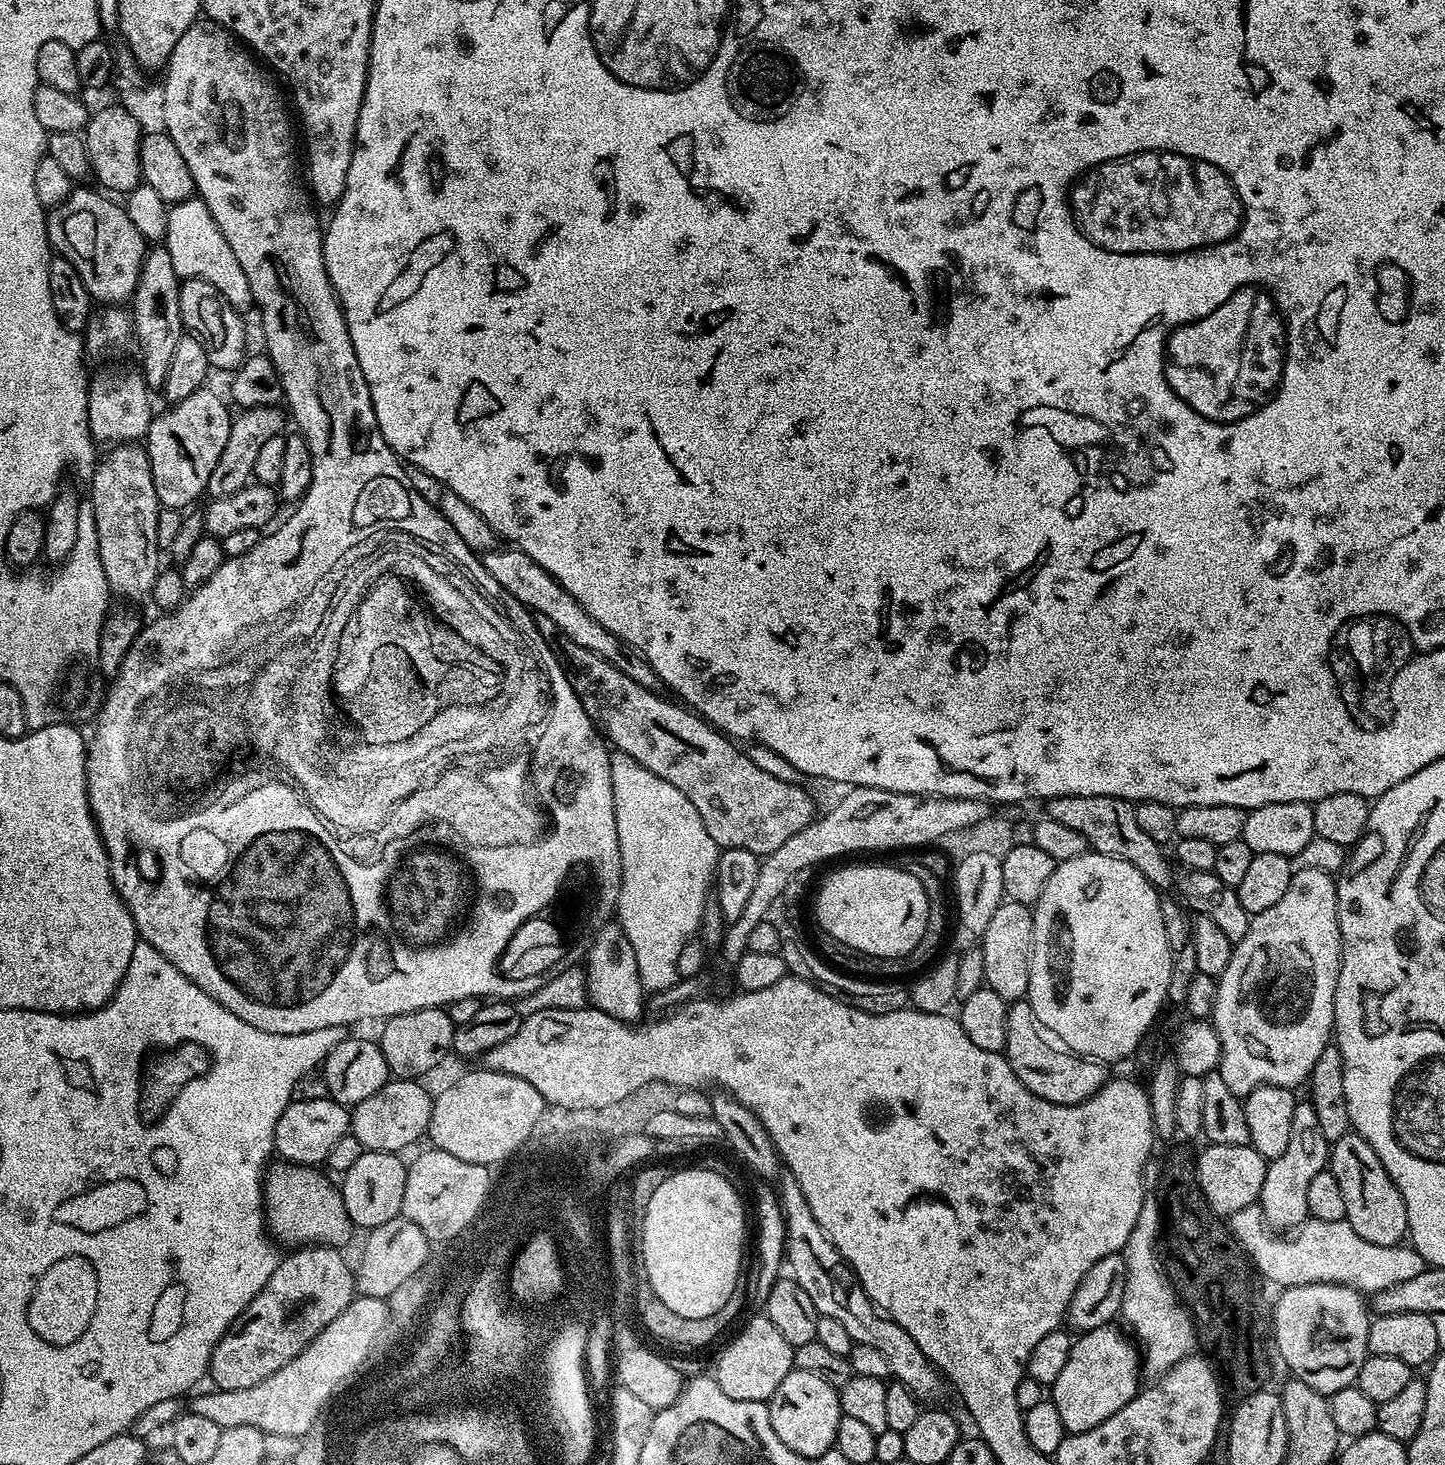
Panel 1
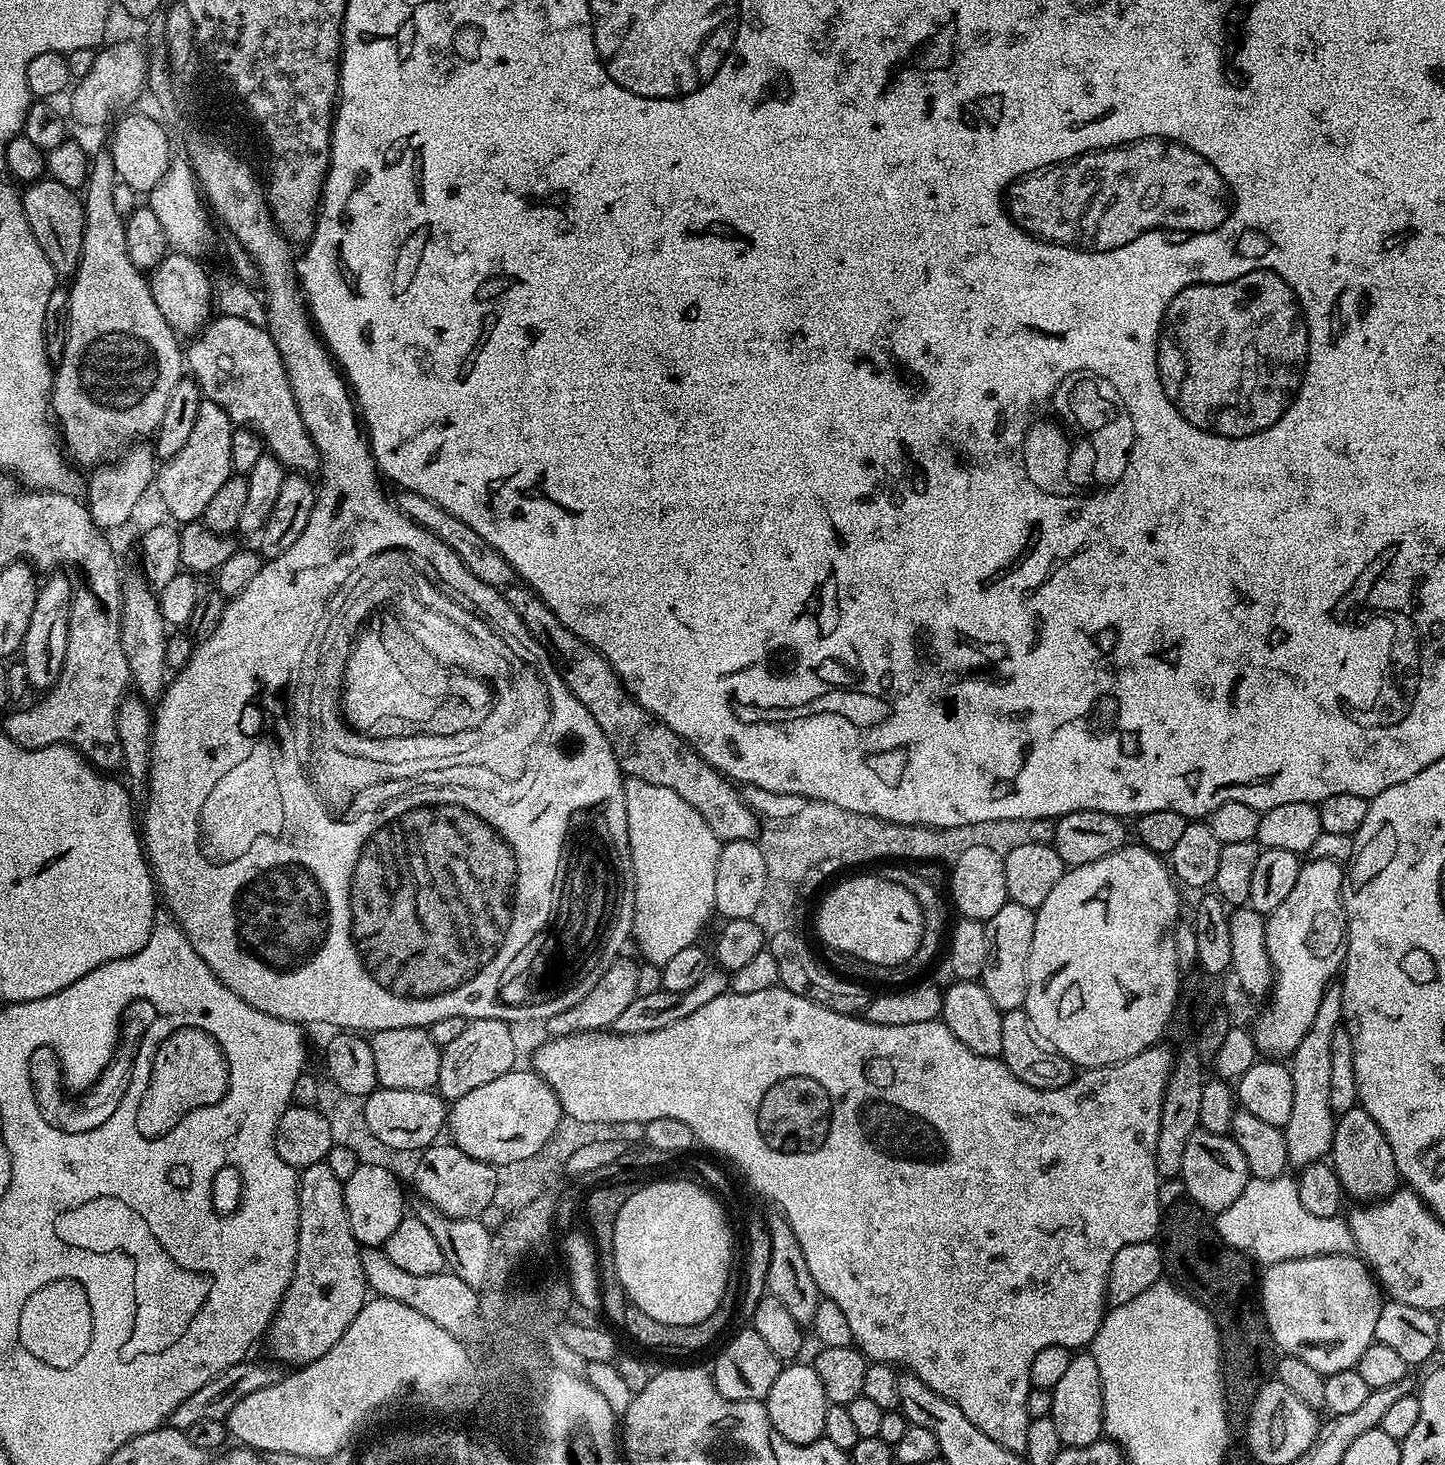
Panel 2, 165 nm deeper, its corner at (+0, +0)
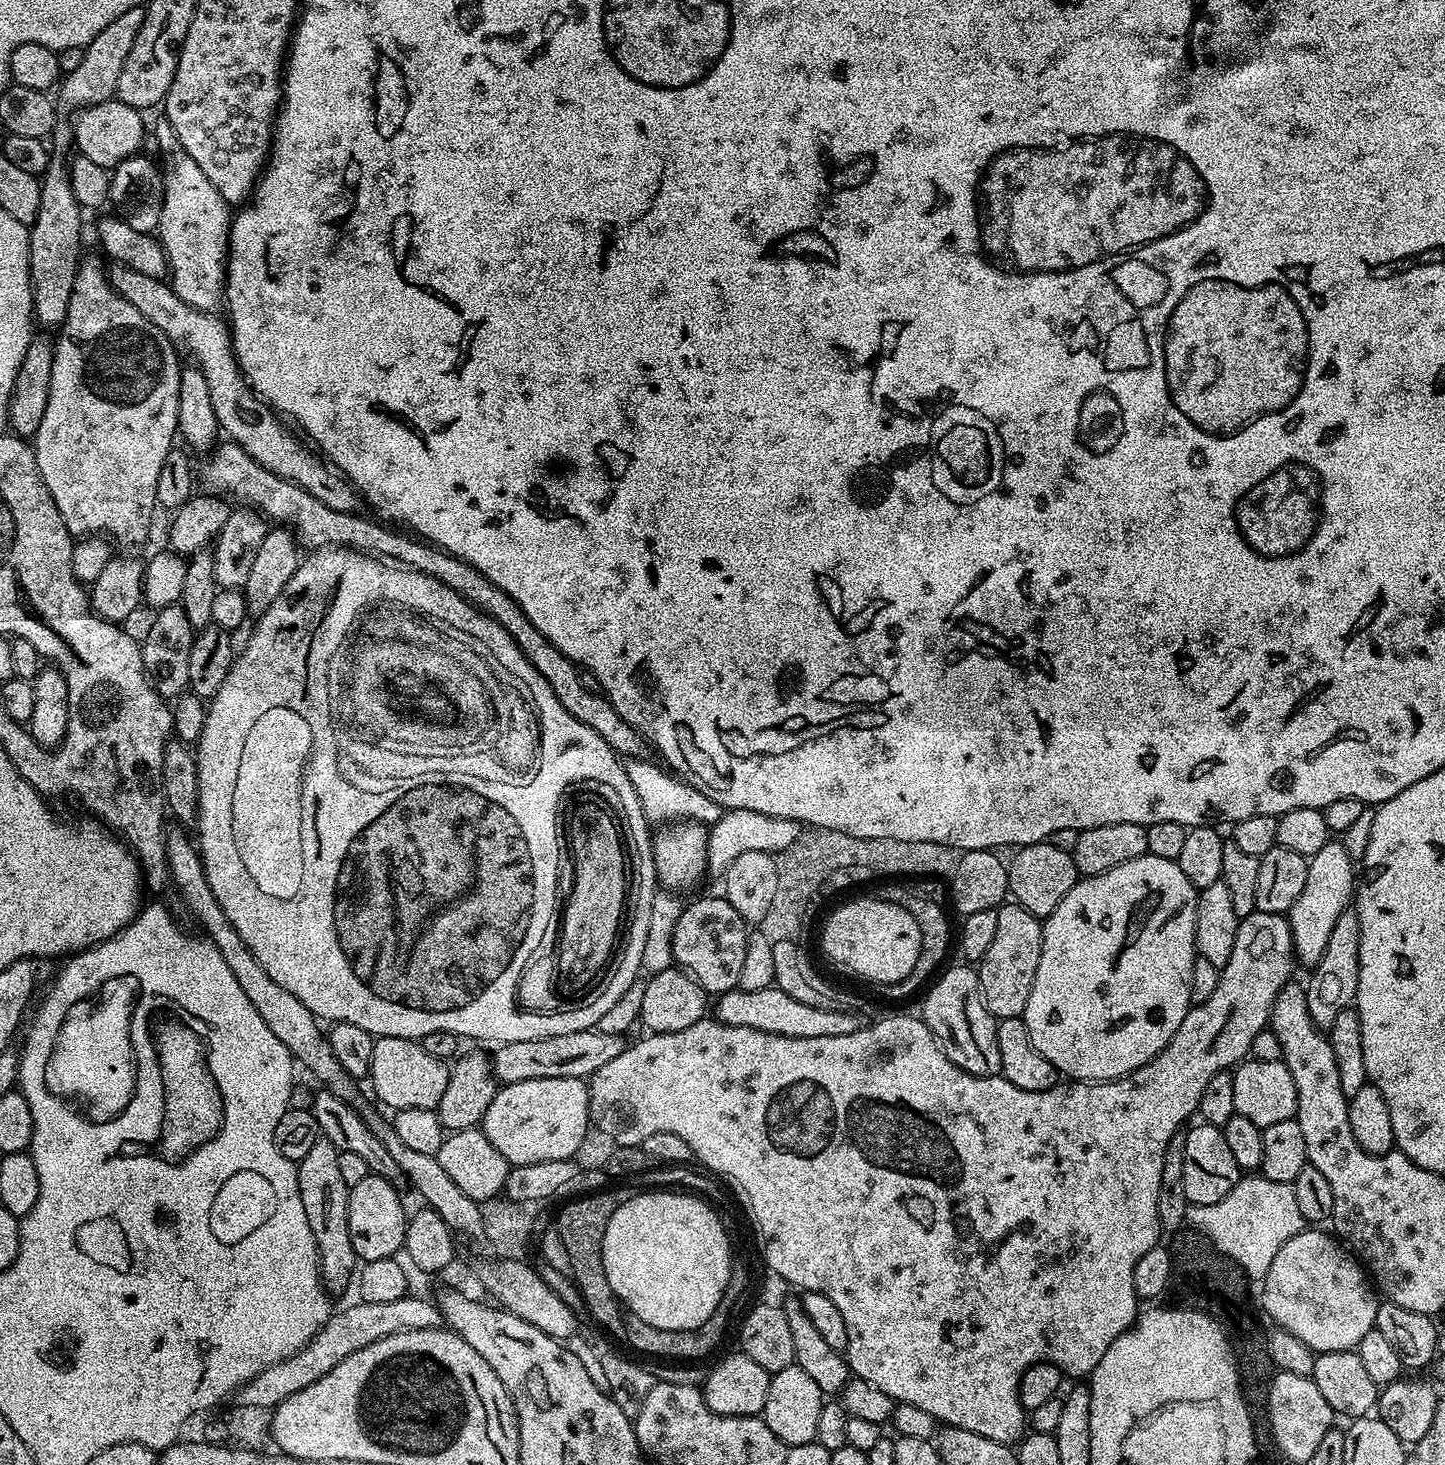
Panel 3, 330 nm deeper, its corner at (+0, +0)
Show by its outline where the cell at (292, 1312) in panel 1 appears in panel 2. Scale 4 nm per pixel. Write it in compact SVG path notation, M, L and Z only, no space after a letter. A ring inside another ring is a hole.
M321 1162L303 1169L299 1173L300 1181L300 1213L298 1214L298 1254L290 1286L284 1292L284 1299L276 1307L276 1315L272 1317L266 1333L268 1348L272 1351L271 1359L281 1365L303 1366L311 1360L322 1358L342 1334L358 1318L358 1310L362 1310L370 1289L362 1274L361 1245L357 1244L350 1230L350 1222L346 1214L344 1201L344 1181L334 1178L327 1162Z

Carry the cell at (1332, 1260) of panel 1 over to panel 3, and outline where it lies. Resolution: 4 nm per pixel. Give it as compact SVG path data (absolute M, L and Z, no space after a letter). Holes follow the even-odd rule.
M1263 1174L1241 1175L1234 1190L1230 1190L1226 1198L1195 1205L1194 1210L1189 1211L1187 1223L1195 1231L1209 1236L1214 1246L1229 1256L1252 1282L1263 1282L1278 1250L1282 1250L1282 1246L1286 1246L1294 1234L1306 1228L1292 1185L1270 1182L1270 1178Z

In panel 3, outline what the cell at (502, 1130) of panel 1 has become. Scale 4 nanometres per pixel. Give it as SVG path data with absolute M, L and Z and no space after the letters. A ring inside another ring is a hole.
M534 1078L505 1084L490 1102L482 1130L509 1165L571 1160L590 1131L587 1083L578 1078Z

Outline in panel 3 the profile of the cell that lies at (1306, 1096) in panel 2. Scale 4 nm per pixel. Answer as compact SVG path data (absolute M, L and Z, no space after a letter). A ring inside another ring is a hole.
M1349 906L1342 914L1338 914L1338 922L1334 922L1334 930L1330 930L1330 942L1326 942L1322 958L1311 969L1312 977L1306 980L1306 1010L1321 1030L1332 1029L1338 1014L1353 1007L1358 990L1358 942L1361 938L1358 914L1355 907Z

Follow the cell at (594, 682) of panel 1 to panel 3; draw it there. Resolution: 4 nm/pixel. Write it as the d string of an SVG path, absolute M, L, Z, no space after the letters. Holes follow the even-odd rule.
M220 442L211 449L211 456L212 461L204 468L204 484L208 487L205 489L209 493L223 494L228 498L237 496L240 499L237 501L241 505L255 508L261 516L277 525L287 526L296 537L296 543L301 549L315 550L333 546L355 548L358 552L367 552L369 556L387 558L403 567L413 568L418 574L438 578L441 584L450 586L451 592L455 592L459 599L470 602L478 611L485 612L490 619L498 622L501 628L514 638L518 650L522 650L522 654L526 656L530 664L535 666L538 674L542 674L546 688L552 692L554 698L558 698L560 707L570 710L570 714L574 714L578 722L590 726L590 730L594 730L598 738L607 742L617 756L640 758L645 755L646 741L640 732L634 730L634 726L630 726L630 722L626 722L622 714L618 714L618 710L614 710L607 696L596 690L591 692L580 681L581 669L573 664L570 658L566 658L566 654L562 654L562 650L558 650L558 646L554 646L554 642L550 642L546 634L539 632L530 622L530 618L522 614L522 608L518 606L518 602L514 602L514 598L510 598L506 590L498 590L498 586L494 586L494 582L490 582L490 578L486 578L482 570L474 570L470 562L459 560L458 557L450 555L442 548L437 548L418 538L411 538L406 534L402 536L398 532L382 528L356 512L330 510L326 502L318 502L318 498L302 490L302 486L254 462L254 458L250 458L250 454L242 450L242 446L231 442Z

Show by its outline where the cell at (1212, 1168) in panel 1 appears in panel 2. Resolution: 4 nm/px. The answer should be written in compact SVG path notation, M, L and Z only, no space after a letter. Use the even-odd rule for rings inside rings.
M1197 1130L1186 1142L1186 1151L1182 1154L1182 1170L1179 1179L1184 1180L1184 1188L1188 1191L1187 1199L1195 1207L1204 1209L1205 1213L1215 1214L1226 1210L1238 1194L1242 1194L1250 1179L1246 1158L1242 1150L1234 1143L1231 1135L1219 1136L1203 1130Z

